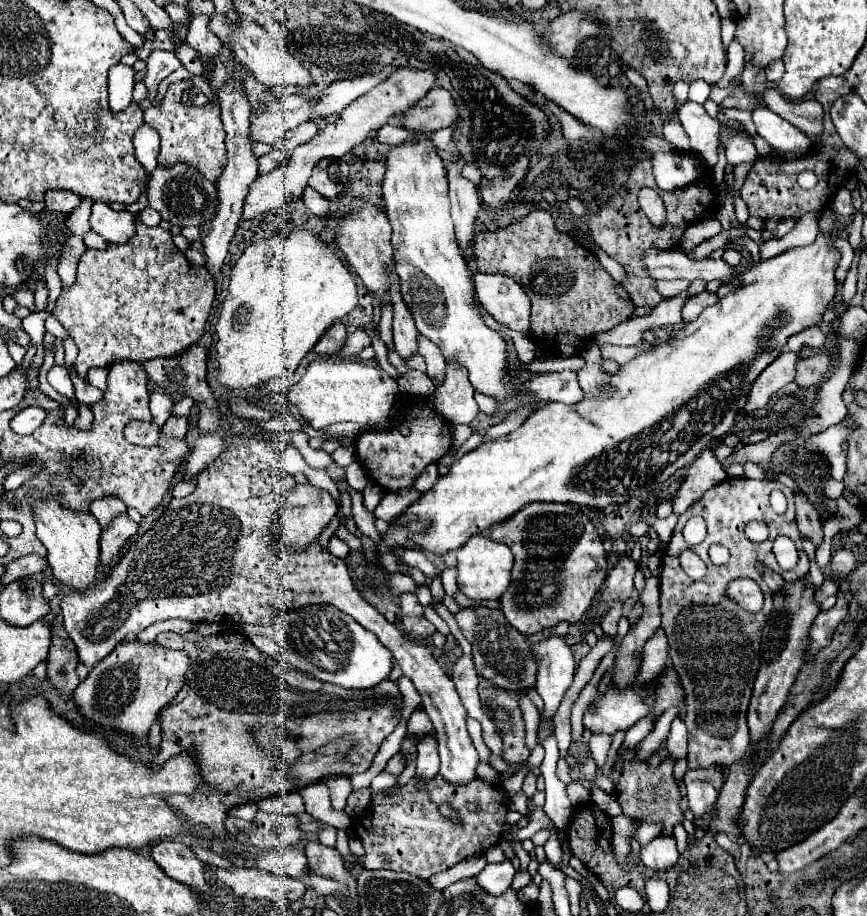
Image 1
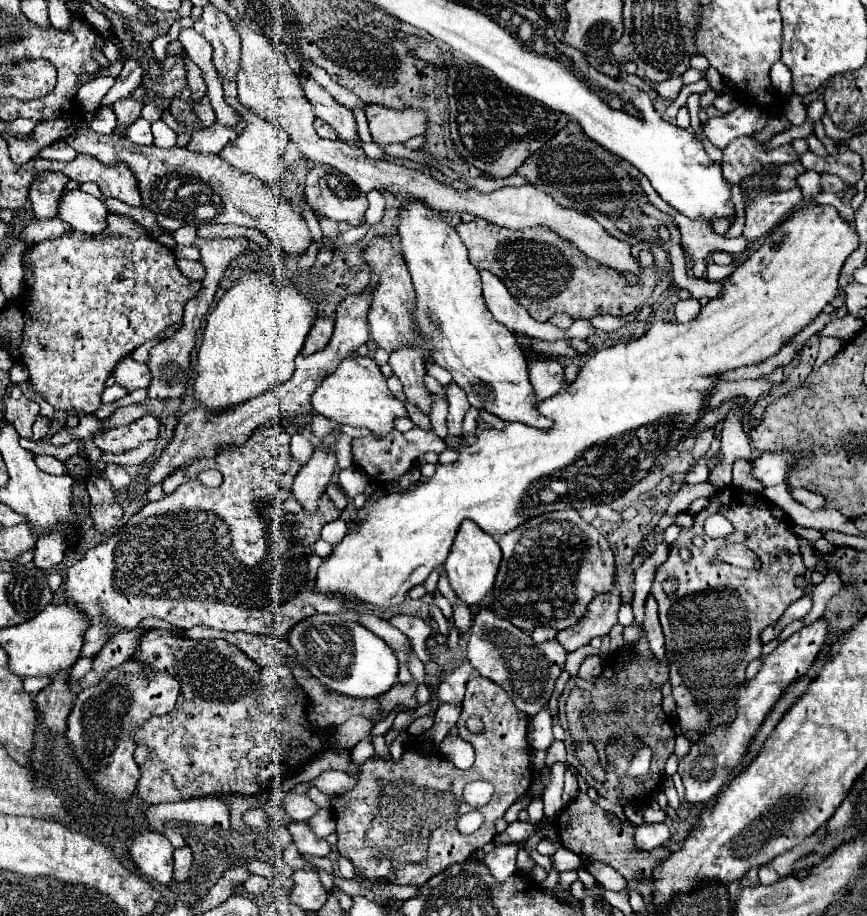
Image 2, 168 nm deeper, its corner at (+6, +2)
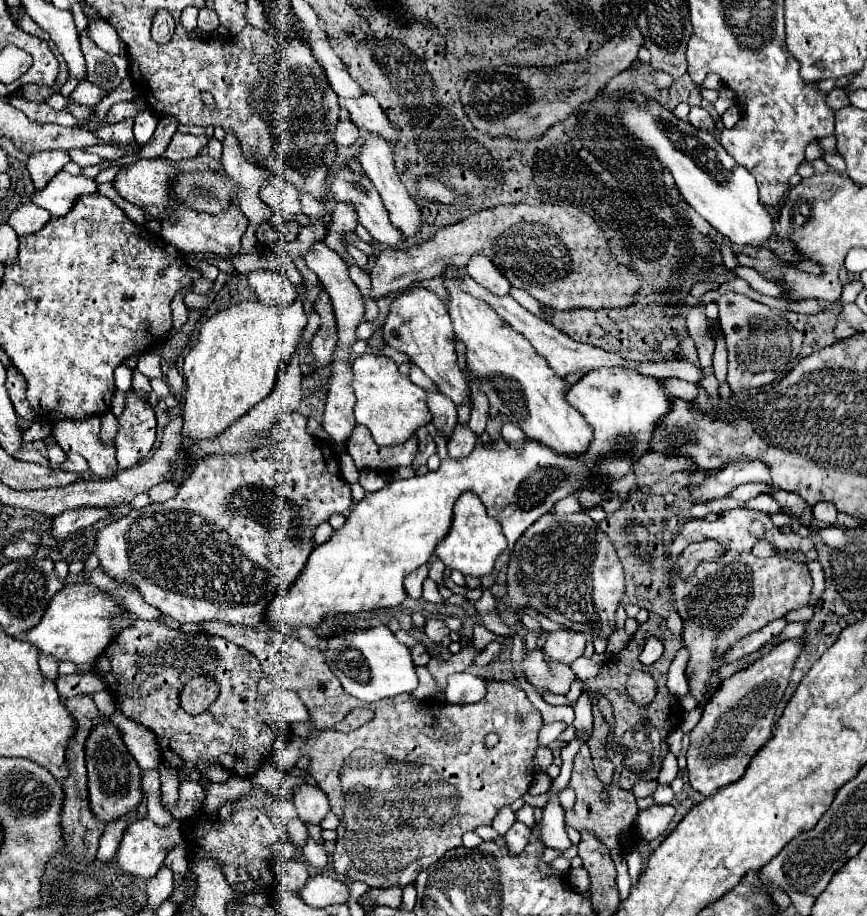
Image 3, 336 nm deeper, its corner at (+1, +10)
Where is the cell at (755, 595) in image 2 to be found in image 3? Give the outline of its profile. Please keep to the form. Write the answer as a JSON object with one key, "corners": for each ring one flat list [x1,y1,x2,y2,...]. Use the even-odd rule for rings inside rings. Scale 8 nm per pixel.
{"corners":[[733,508,733,510,727,510,723,512,717,520,709,522,709,520,687,520,683,524,683,530,675,536,673,544,671,544,671,552,669,552,669,564,671,564,671,578,673,580,673,606,675,610,679,612,681,620,683,620,683,648,689,650,689,662,687,662,687,682,689,682,689,692,695,696,697,704,701,702,709,702,713,692,721,688,721,676,719,676,719,670,725,666,725,660,723,656,729,652,729,648,739,642,743,636,763,628,767,622,771,620,777,620,781,616,785,616,789,610,797,610,801,606,807,606,809,604,809,598,811,598,811,574,809,574,809,568,805,562,795,562,791,558,787,558,787,554,791,554,791,550,805,550,805,560,815,560,817,558,817,552,815,552,815,546,809,538,803,538,795,532,789,532,789,534,783,534,779,526,775,526,771,522,771,514,765,514,765,512,757,512,757,510,749,510,749,508],[753,520,759,520,763,522,765,526,765,540,771,542,779,552,775,556,769,556,769,558,757,558,751,548,753,548,753,536,749,534,749,524],[705,538,715,538,715,540,721,540,723,544,727,544,727,554,721,558,721,560,715,560,715,562,701,562,693,576,689,580,681,580,675,572,673,572,673,566,675,566,675,558,679,556,679,552,689,544,689,542,701,542]]}

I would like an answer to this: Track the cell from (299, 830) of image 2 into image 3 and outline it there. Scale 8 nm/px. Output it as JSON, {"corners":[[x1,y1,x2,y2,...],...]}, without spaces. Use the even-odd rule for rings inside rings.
{"corners":[[309,784,293,788,293,804,297,808,297,816,305,824,321,824,321,820,329,812,329,802,325,792]]}

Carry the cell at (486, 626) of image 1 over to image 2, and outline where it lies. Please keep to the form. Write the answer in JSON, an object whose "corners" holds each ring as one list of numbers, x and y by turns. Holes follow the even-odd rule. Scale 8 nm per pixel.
{"corners":[[482,610,474,618,468,660,480,676,500,684,512,696,518,710,534,716,548,704,554,692,554,682,562,672,562,664,566,662,566,652,560,648,560,644,556,644,556,640,536,644,530,634,522,632,512,622,498,618,490,610]]}

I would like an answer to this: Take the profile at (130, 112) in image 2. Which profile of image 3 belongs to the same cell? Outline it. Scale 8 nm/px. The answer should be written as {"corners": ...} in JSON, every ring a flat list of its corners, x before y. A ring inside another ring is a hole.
{"corners":[[125,118,121,122,117,122,115,126,105,126,101,128,101,132,95,132,99,138,109,138,109,142,117,140,117,142,131,142,133,140,133,118]]}

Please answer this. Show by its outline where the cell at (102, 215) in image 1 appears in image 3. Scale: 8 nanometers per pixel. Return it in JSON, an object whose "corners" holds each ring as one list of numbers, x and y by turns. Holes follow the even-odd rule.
{"corners":[[59,172,43,188,43,192,33,194,33,202,49,210,53,216,65,216,67,212,73,210,73,204,77,204,81,196,95,194,95,192,97,192,97,184,93,182,93,178]]}

